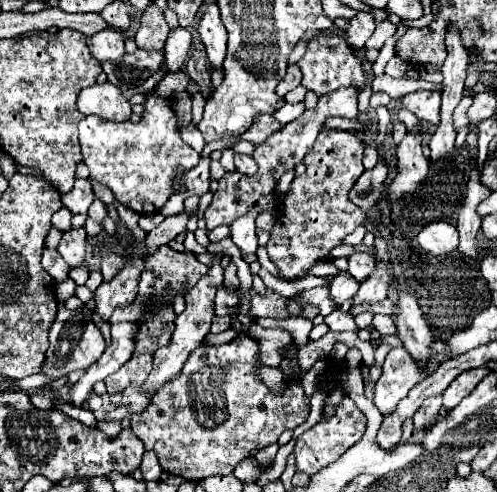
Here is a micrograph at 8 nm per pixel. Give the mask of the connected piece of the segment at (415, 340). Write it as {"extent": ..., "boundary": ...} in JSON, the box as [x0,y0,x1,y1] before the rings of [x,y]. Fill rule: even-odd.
{"extent":[351,290,433,362],"boundary":[[[399,290],[399,304],[393,306],[389,298],[385,298],[383,302],[373,302],[373,304],[355,304],[351,306],[351,314],[357,316],[361,310],[373,312],[373,314],[397,314],[395,316],[395,324],[397,324],[397,334],[399,338],[405,342],[405,350],[409,350],[409,354],[413,354],[413,358],[417,362],[427,362],[433,352],[429,350],[429,344],[433,342],[433,334],[421,314],[421,308],[415,300],[415,296],[411,296],[411,292],[407,290]]]}

